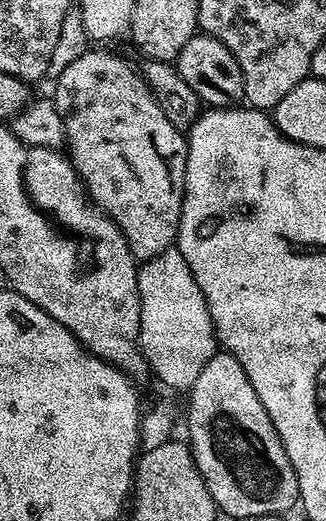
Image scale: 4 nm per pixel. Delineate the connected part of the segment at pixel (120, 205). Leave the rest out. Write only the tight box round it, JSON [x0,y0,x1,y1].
[51,50,187,261]

